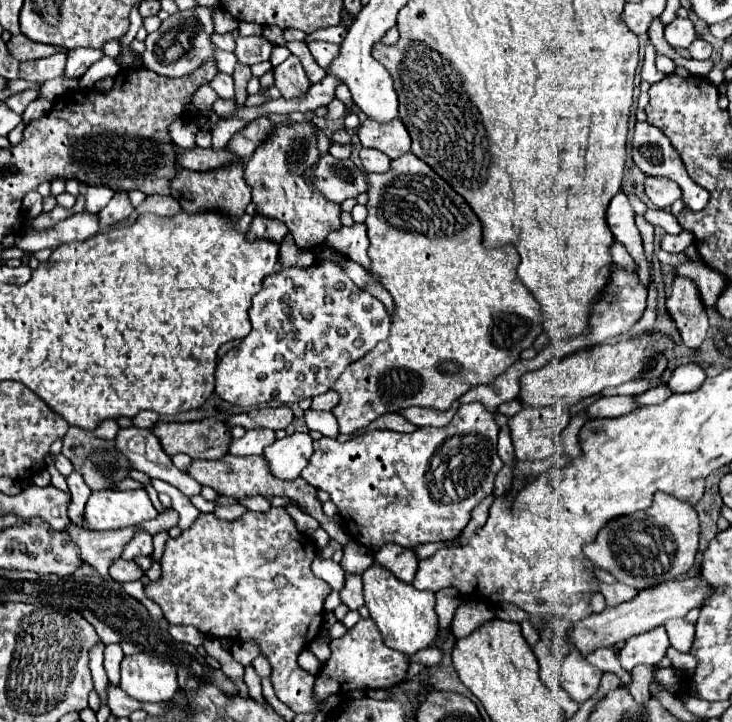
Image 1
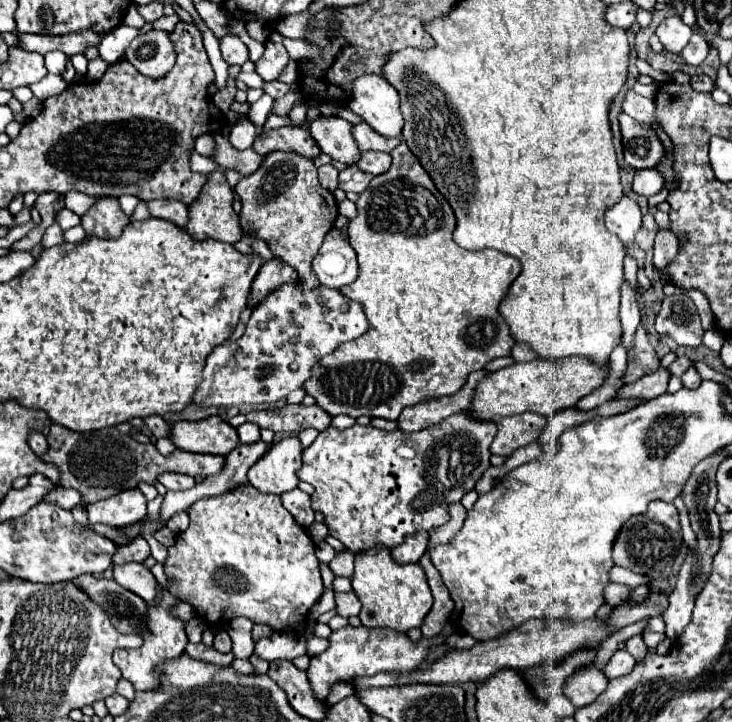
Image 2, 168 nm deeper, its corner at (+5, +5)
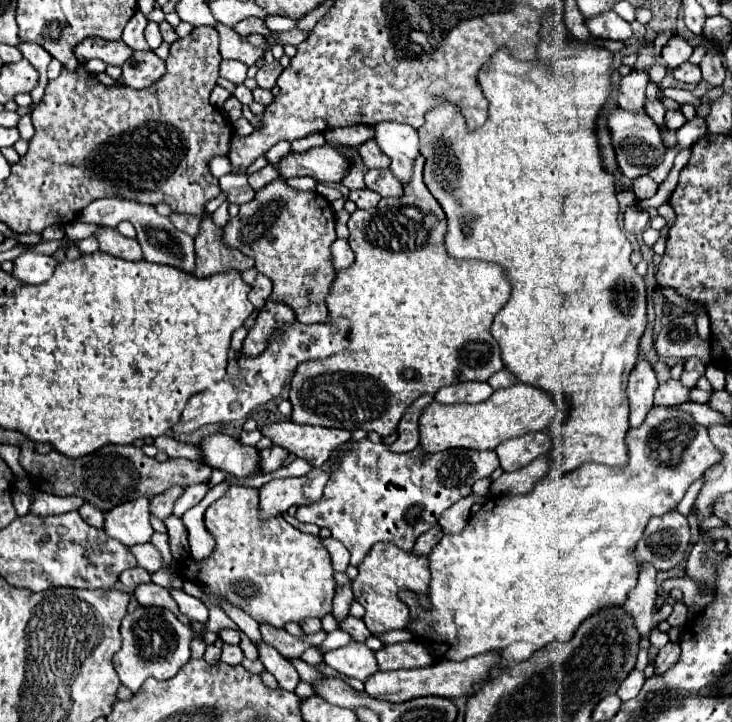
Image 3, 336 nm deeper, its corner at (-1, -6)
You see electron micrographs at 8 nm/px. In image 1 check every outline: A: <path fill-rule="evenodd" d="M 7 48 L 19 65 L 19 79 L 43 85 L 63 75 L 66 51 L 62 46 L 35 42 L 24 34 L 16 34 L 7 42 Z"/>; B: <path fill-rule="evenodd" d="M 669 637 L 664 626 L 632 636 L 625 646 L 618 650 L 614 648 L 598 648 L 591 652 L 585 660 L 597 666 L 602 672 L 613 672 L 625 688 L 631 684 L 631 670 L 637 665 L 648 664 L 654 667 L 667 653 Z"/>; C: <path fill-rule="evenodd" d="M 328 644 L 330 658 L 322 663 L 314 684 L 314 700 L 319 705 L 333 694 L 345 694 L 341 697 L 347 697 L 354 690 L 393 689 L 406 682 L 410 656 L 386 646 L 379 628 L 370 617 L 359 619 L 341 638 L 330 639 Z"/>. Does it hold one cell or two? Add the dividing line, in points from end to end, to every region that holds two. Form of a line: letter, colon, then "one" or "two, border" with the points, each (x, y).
A: two, border (63, 51), (61, 50), (45, 57), (25, 60), (20, 63)
B: two, border (617, 652), (620, 666), (630, 672)
C: one

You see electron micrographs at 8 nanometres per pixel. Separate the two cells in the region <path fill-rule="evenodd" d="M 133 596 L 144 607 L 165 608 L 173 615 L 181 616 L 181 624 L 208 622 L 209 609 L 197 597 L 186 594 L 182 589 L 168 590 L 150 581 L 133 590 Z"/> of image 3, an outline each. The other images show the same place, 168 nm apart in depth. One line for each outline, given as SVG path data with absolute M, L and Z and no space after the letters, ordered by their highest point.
M156 583L140 584L133 590L133 596L138 603L144 607L165 608L173 615L181 616L181 624L189 625L188 618L182 616L178 604L174 601L174 597L170 595L167 588L158 586Z
M170 589L170 595L178 604L182 616L186 616L188 621L197 621L199 623L208 622L209 609L197 597L190 596L182 589Z

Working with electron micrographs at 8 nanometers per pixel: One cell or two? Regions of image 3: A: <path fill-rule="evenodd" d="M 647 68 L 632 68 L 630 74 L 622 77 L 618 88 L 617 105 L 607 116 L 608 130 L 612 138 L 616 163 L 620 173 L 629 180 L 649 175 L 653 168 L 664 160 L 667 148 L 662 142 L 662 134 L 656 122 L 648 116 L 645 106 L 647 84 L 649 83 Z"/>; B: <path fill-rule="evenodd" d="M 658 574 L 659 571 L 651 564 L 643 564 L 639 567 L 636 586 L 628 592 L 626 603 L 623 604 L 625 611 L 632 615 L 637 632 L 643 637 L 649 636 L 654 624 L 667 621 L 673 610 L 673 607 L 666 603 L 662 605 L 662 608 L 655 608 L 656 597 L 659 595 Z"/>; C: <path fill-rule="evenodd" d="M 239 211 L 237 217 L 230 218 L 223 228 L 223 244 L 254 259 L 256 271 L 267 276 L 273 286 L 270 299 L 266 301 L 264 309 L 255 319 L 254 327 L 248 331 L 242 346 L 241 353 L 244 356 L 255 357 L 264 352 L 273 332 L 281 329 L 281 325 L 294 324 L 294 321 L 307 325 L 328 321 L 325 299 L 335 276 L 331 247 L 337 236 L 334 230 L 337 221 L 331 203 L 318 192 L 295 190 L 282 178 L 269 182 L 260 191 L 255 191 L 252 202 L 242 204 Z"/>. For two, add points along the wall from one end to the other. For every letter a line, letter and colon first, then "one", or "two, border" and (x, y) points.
A: two, border (616, 105), (626, 109), (643, 107)
B: one
C: two, border (270, 299), (284, 303), (293, 312), (296, 320)

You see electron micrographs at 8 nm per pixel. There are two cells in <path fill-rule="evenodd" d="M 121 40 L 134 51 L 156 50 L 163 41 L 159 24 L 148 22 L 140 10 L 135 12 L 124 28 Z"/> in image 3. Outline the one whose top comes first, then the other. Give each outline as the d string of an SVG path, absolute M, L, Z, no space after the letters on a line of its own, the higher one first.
M137 10L135 16L126 25L122 33L122 41L134 51L151 51L145 40L146 24L149 24L144 14Z
M152 21L146 24L145 40L148 43L151 51L156 50L162 44L162 34L159 29L159 24Z

